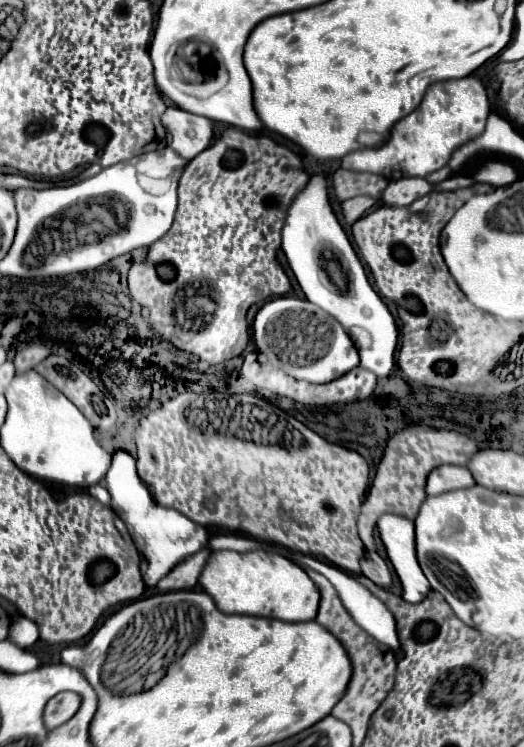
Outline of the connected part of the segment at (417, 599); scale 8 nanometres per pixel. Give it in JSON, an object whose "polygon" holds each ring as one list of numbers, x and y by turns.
{"polygon":[[383,515,377,523,379,535,385,543,387,557,401,581,403,593,401,597,407,603,421,603,427,593,431,591,431,585,427,577,423,575,417,555,415,555,415,529,413,521,397,515]]}

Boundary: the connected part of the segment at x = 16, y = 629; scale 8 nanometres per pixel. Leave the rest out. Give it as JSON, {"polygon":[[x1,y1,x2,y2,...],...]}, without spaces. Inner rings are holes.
{"polygon":[[15,617,13,623,11,623,11,631,9,631,9,639,13,643,17,643,19,647,27,649,31,647,37,639,39,639,39,631,37,631,37,625,27,619,27,617]]}

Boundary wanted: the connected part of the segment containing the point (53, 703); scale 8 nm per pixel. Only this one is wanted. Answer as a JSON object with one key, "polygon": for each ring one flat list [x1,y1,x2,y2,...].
{"polygon":[[63,691,59,695,55,695,47,705,45,705,45,711,43,711,43,721,45,721,45,727,51,731,59,725,63,725,65,721,69,721,77,709,81,705,81,697,73,691]]}

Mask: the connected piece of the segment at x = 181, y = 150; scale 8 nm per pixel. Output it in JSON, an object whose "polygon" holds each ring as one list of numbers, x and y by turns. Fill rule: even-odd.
{"polygon":[[167,107,161,116,171,149,183,159,193,159,209,147,213,139,213,121,201,115,185,113,179,107]]}

